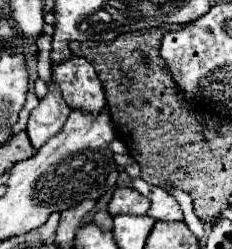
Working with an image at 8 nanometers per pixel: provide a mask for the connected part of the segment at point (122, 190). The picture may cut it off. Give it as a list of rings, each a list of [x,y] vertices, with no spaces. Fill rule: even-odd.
[[[117,187],[113,191],[113,199],[107,207],[111,217],[117,215],[147,215],[151,203],[147,197],[143,197],[139,191],[135,189],[127,189],[127,187]]]

